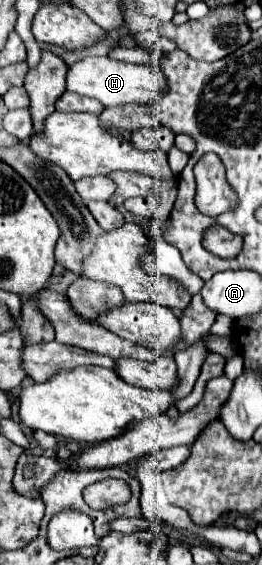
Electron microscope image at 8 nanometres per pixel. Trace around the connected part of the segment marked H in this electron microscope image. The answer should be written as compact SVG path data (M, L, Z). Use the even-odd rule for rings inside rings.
M85 57L69 67L67 91L93 97L103 105L127 105L127 103L151 103L167 91L165 75L151 65L131 65L109 57Z

